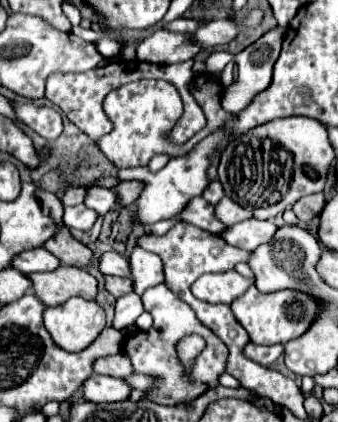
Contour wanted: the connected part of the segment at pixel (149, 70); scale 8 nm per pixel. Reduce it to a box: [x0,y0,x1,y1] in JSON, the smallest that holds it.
[46,60,196,142]

